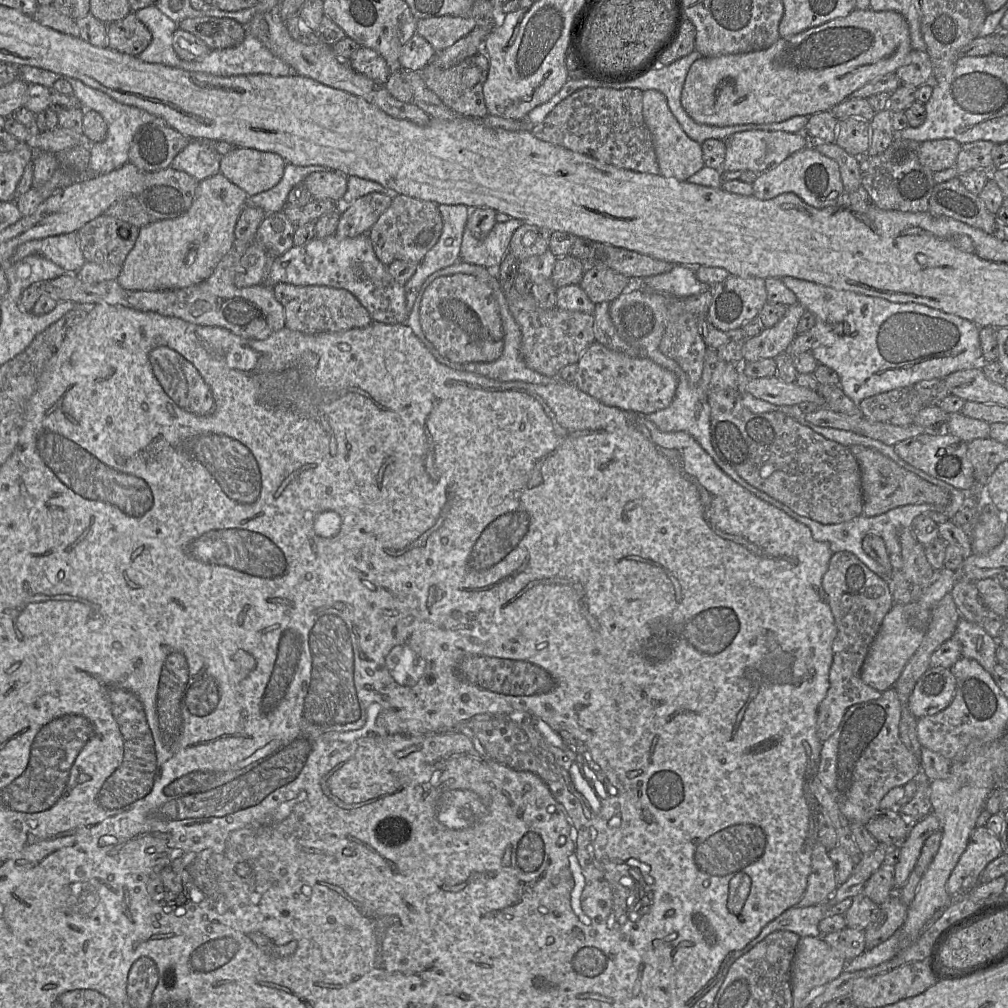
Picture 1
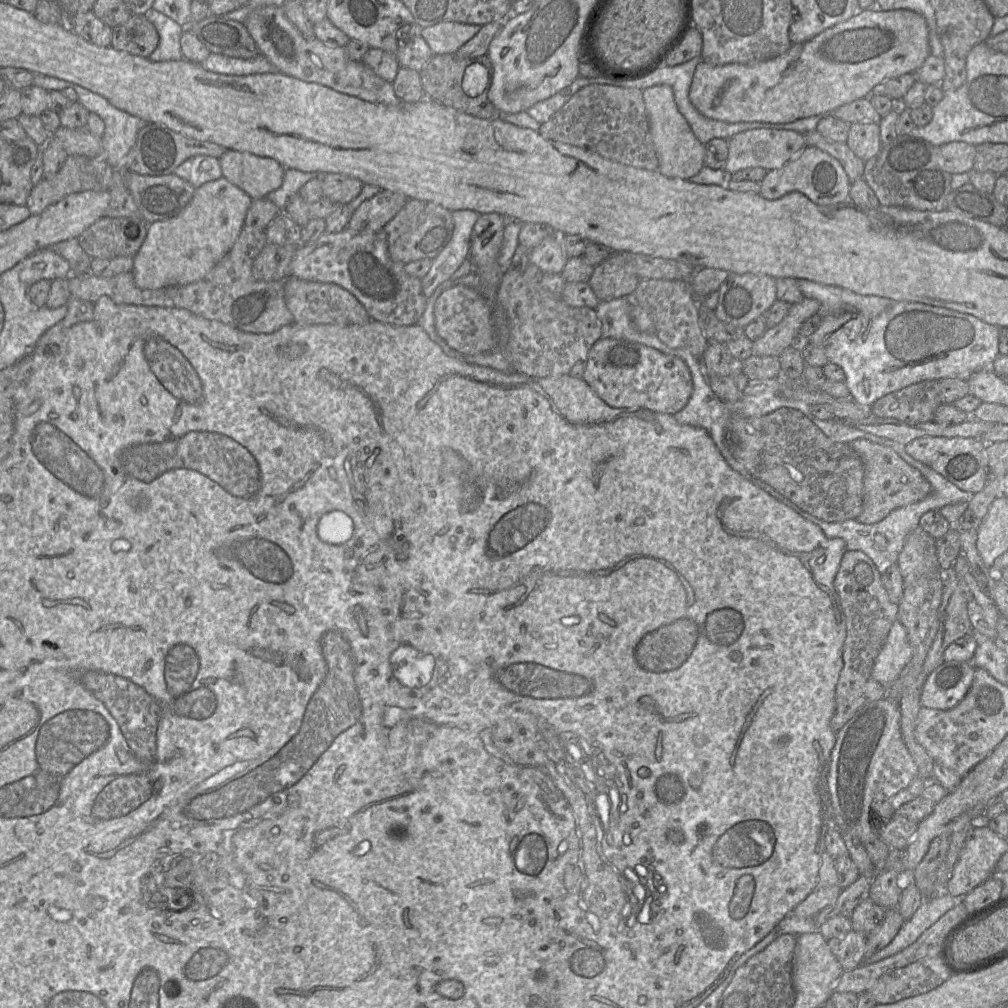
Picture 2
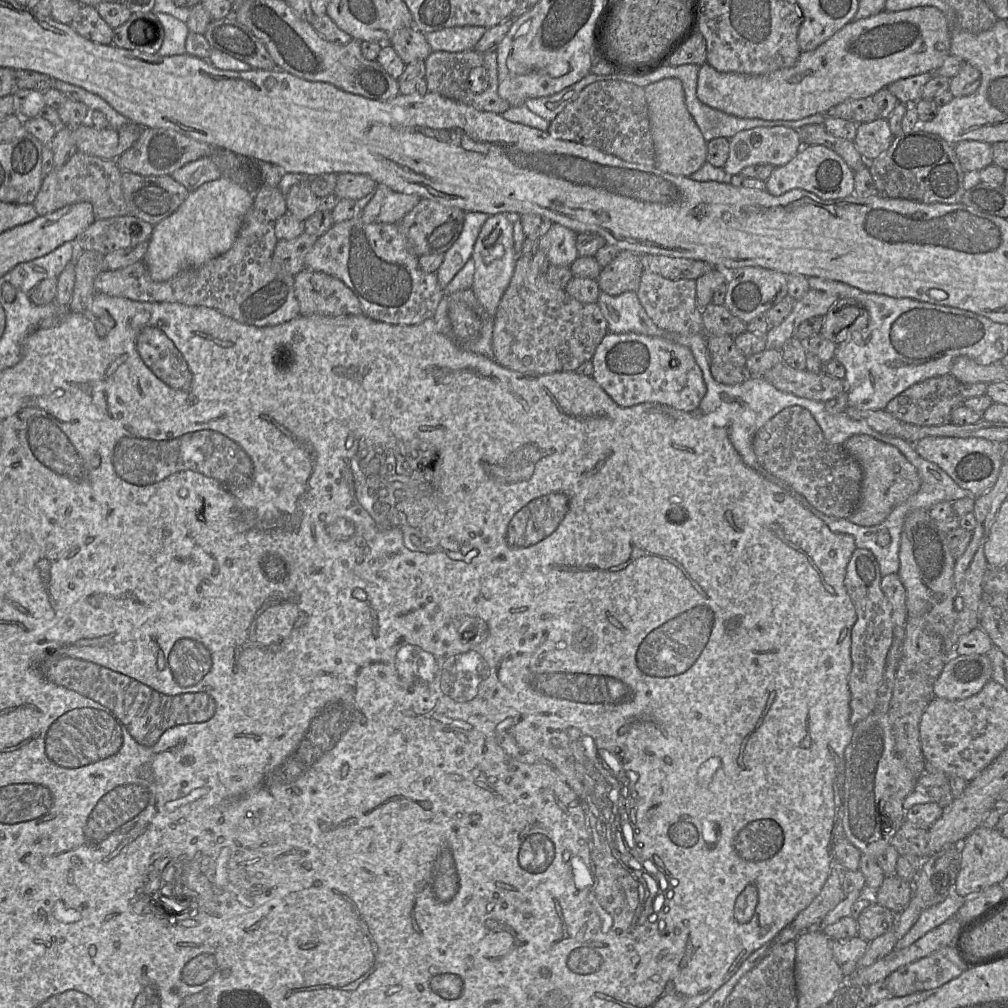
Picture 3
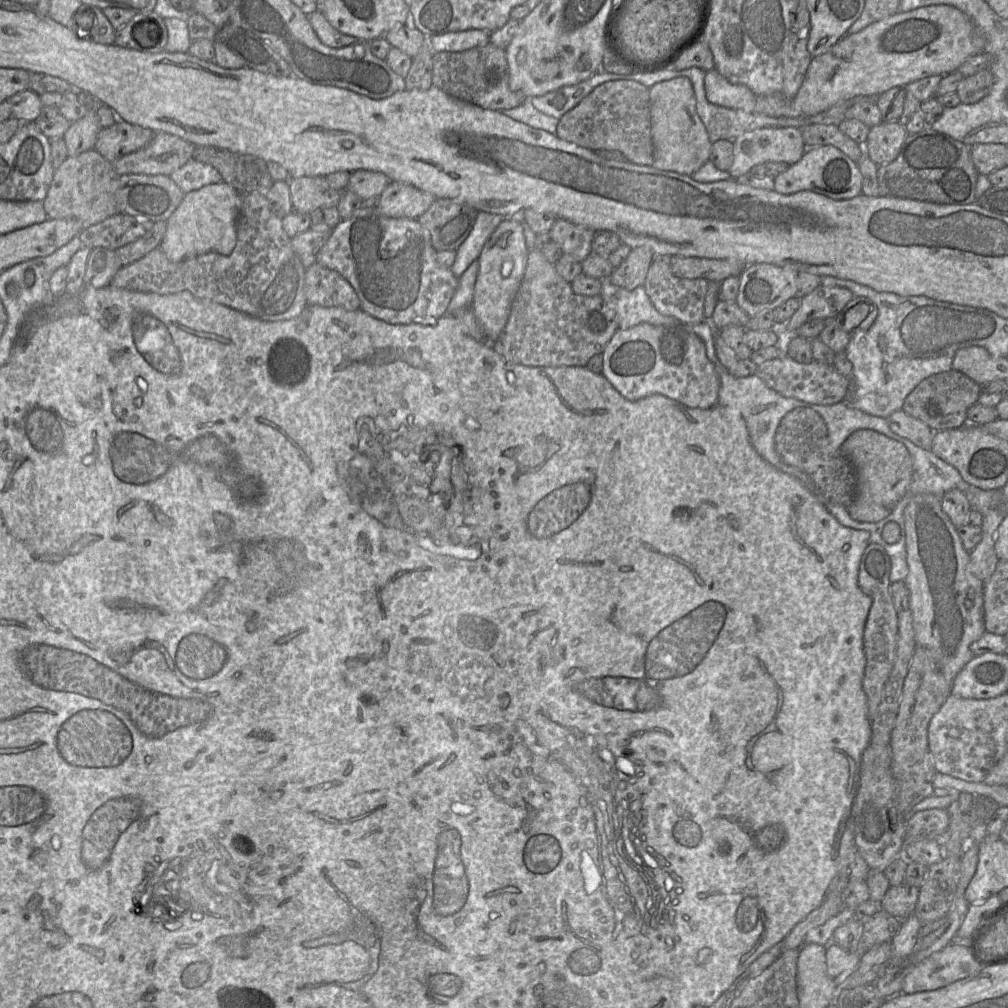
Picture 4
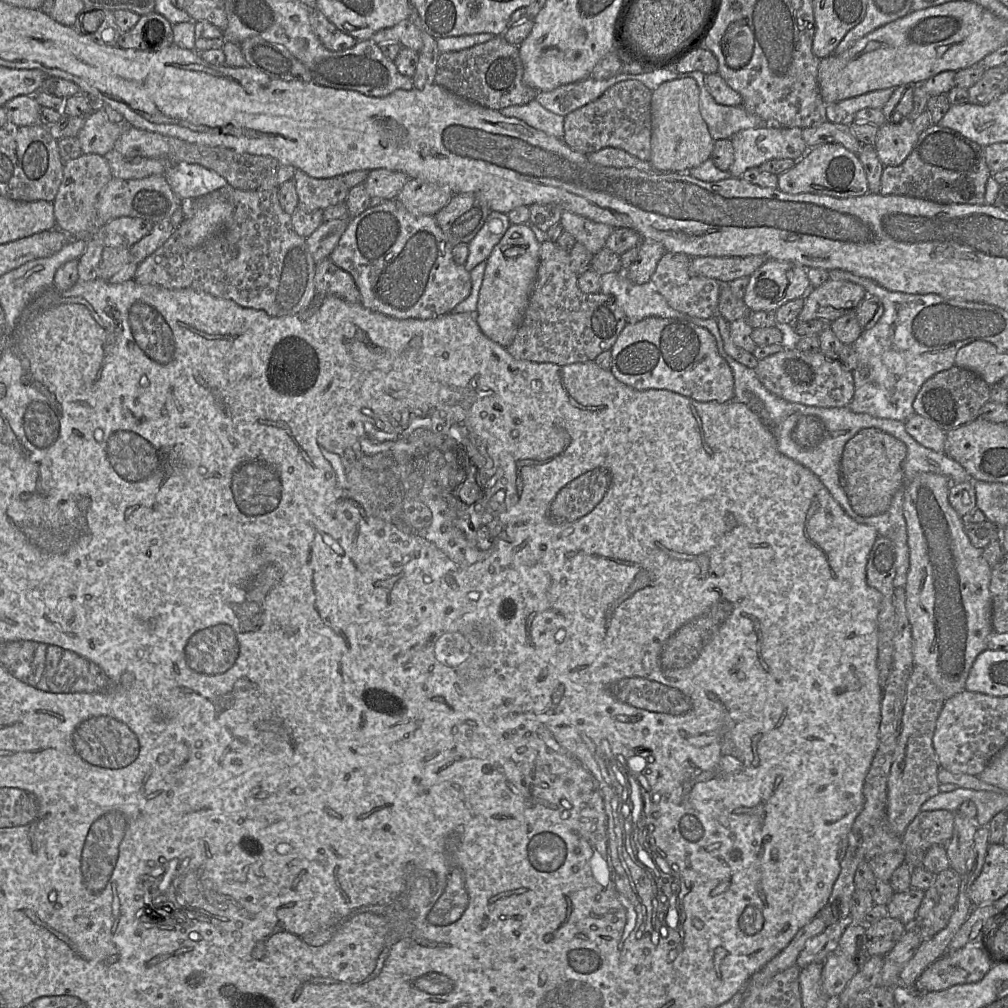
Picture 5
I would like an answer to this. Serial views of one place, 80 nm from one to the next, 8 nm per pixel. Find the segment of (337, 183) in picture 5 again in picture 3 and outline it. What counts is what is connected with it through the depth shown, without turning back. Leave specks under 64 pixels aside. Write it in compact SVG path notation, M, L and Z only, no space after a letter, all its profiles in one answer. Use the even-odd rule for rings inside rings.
M309 181L295 184L286 195L287 214L301 221L318 211L332 211L340 200L334 192L325 197L316 196L309 184Z

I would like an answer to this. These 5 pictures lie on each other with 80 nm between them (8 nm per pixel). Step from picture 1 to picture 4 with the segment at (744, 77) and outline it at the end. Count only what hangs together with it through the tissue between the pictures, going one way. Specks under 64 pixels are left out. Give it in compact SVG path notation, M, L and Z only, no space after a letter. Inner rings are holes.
M945 4L924 6L898 12L872 23L858 33L844 36L824 54L813 57L805 79L793 98L780 93L756 95L745 85L730 83L715 69L705 73L705 94L712 104L749 113L788 118L815 116L856 96L879 96L893 87L904 87L932 75L944 76L955 72L969 57L984 53L984 45L985 39L978 33L972 20L958 8Z

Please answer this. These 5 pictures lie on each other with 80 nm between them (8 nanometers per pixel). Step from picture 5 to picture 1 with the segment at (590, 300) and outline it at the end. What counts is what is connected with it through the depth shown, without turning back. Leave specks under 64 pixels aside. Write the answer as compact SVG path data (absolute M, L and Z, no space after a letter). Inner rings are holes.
M513 286L504 295L509 310L521 329L521 356L531 370L557 378L560 369L577 363L586 349L595 342L593 314L561 310L557 307L542 309L531 293L521 295Z

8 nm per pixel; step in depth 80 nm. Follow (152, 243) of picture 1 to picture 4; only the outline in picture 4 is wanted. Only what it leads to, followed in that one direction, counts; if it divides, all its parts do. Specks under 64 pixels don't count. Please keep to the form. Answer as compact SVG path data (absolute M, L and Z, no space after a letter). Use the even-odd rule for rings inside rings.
M224 181L185 194L181 204L166 221L166 233L160 249L172 262L209 252L230 255L237 243L241 205L242 194Z

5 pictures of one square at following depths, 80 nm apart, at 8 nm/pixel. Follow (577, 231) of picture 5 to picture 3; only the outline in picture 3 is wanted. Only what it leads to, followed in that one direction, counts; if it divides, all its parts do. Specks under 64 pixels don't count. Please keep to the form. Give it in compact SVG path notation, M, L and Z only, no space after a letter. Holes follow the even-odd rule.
M553 224L550 230L539 238L539 247L545 252L551 265L569 267L579 257L576 237L576 232L560 224Z

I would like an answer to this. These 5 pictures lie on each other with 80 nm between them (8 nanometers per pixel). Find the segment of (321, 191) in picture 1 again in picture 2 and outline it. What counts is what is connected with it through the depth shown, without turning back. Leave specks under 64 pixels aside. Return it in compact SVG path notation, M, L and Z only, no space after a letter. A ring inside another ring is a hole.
M328 173L321 175L323 197L338 205L354 200L361 192L363 183L356 178L342 174Z

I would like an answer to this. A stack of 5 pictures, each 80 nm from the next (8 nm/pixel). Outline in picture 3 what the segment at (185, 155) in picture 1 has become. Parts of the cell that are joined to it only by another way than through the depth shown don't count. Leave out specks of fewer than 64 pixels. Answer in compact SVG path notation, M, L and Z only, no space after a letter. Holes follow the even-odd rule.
M202 157L185 164L171 176L189 192L193 192L206 182L221 178L222 174L210 157Z

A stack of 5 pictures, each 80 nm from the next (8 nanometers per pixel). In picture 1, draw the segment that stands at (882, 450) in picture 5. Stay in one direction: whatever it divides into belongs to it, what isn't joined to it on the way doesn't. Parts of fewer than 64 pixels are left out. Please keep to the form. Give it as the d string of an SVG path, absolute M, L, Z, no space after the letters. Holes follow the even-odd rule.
M854 445L849 449L856 457L860 467L863 516L875 517L907 505L945 506L949 503L947 494L940 487L927 482L913 472L907 471L879 451L860 445Z

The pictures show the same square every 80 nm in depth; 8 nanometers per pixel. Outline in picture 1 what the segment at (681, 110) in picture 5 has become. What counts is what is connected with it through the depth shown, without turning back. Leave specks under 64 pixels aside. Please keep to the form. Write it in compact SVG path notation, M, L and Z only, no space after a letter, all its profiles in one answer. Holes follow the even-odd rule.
M657 90L643 92L642 115L651 135L661 176L686 181L686 179L704 167L701 145L690 139L683 131L670 111L666 97L661 92Z

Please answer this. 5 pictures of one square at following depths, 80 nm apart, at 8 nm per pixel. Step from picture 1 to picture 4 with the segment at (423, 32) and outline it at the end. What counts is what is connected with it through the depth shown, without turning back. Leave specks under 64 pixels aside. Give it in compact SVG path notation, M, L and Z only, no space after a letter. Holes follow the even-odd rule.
M469 29L434 35L430 37L430 41L436 52L463 52L488 44L490 33L482 29Z

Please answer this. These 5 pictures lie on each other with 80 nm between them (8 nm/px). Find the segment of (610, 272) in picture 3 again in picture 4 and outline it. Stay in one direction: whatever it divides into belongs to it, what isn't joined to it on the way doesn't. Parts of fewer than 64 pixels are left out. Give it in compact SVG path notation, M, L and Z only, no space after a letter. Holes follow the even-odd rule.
M648 247L633 248L627 258L613 269L608 280L626 290L643 286L654 258L654 253Z

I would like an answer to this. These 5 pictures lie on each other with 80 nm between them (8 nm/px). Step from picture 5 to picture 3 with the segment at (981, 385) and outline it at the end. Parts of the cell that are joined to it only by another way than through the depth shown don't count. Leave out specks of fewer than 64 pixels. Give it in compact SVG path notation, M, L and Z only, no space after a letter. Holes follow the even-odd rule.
M951 373L928 378L894 397L884 409L898 420L909 424L919 426L950 424L951 412L956 407L963 405L966 400L960 392L960 383Z

